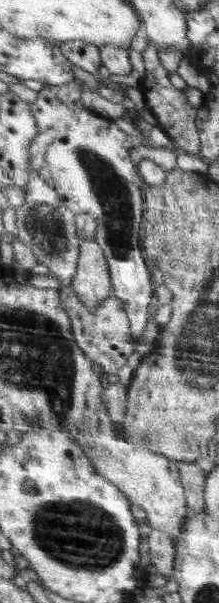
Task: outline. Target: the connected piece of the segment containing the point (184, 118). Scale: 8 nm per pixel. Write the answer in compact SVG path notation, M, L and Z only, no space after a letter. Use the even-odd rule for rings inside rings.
M151 38L149 48L144 55L146 62L146 75L142 78L140 88L145 95L145 103L149 109L157 115L163 130L173 138L175 142L175 149L177 151L187 151L200 155L202 152L202 135L198 127L197 109L193 103L190 102L189 95L183 89L173 86L171 83L170 73L161 58L159 58L158 46Z

